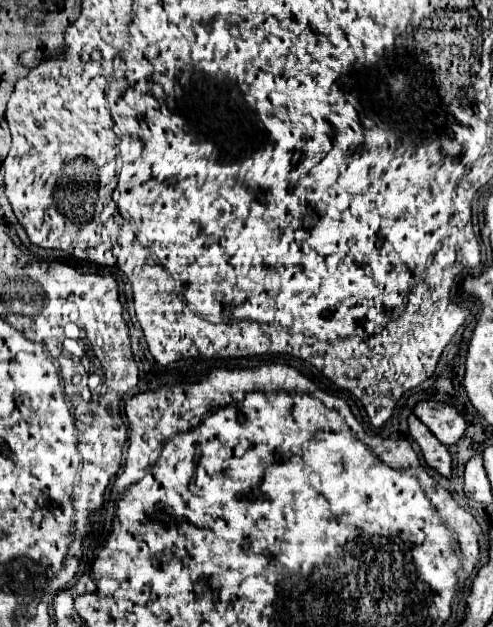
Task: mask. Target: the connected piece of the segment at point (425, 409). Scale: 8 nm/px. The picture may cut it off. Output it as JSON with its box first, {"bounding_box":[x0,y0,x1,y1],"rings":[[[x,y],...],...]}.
{"bounding_box":[414,402,466,446],"rings":[[[420,402],[414,408],[414,414],[446,446],[456,444],[466,430],[466,422],[458,414],[458,410],[444,402]]]}

